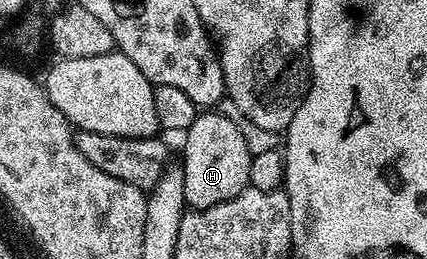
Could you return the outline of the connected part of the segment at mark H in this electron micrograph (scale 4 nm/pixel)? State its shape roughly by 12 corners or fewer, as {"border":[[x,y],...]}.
{"border":[[220,111],[184,130],[189,209],[249,185],[253,154]]}

